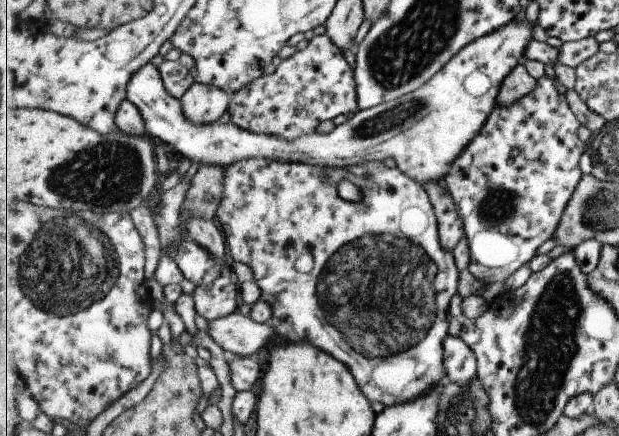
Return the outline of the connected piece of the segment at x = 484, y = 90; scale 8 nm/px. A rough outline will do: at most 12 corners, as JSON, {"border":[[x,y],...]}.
{"border":[[525,19],[424,87],[295,140],[195,124],[159,68],[127,100],[200,166],[262,158],[345,168],[392,158],[444,182],[524,63]]}

